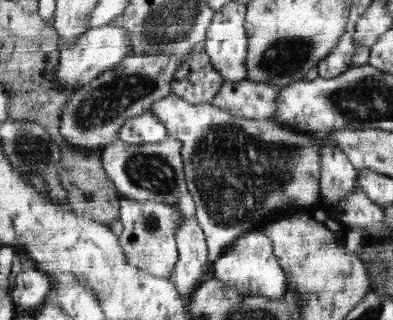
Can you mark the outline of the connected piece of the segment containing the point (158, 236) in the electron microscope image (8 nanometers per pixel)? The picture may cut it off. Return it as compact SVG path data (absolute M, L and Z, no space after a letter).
M121 198L120 221L124 229L120 235L120 244L124 247L128 263L141 267L141 269L147 269L151 275L171 279L176 271L177 262L180 261L180 251L176 240L180 217L182 215L175 205L153 200Z

